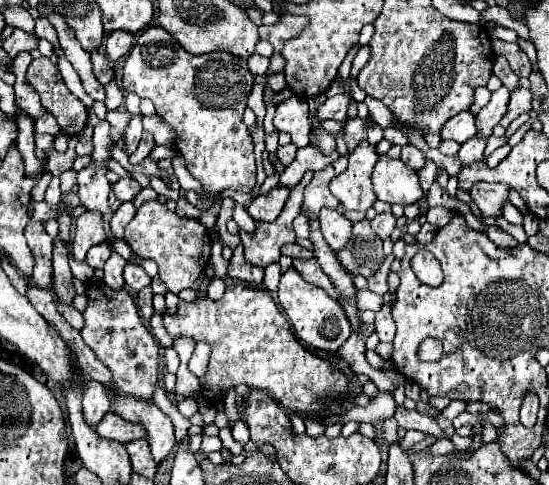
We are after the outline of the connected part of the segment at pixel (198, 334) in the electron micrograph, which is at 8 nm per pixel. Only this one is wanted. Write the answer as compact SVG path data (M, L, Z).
M233 283L225 289L225 295L219 301L213 301L209 297L195 299L191 303L181 301L177 305L175 315L171 315L169 311L163 313L163 323L165 323L167 333L173 339L189 337L193 341L205 341L211 347L211 359L209 359L209 365L205 371L205 383L201 385L201 391L199 391L199 397L209 405L221 403L225 399L229 387L237 387L239 383L243 383L247 387L267 391L283 409L307 415L307 413L327 411L333 401L337 401L339 397L343 397L349 391L349 377L337 365L333 365L329 359L313 355L309 349L305 349L297 341L285 315L275 305L271 293L265 289Z

